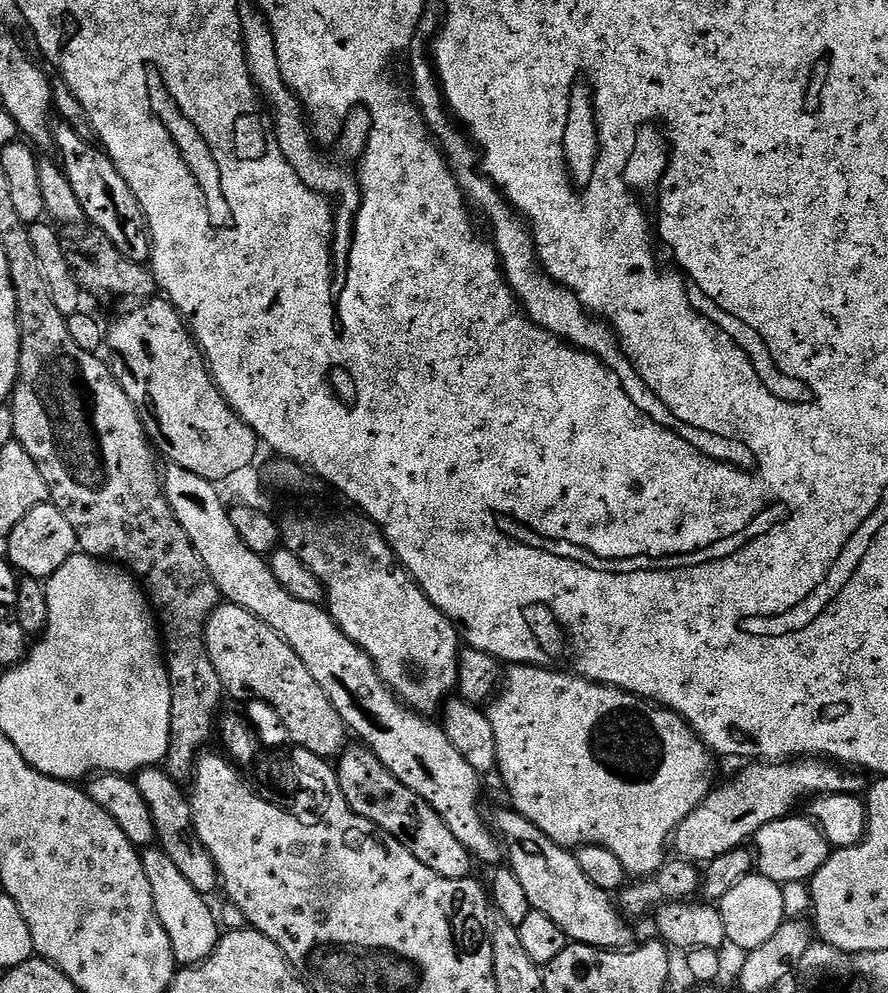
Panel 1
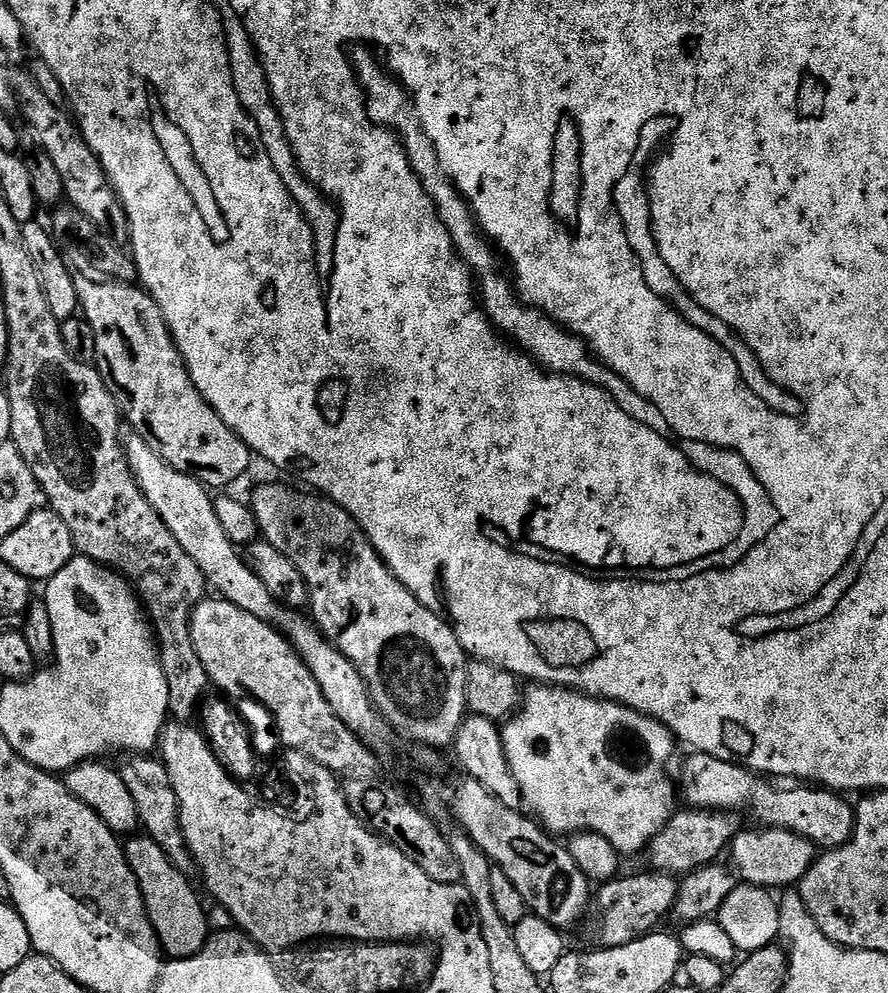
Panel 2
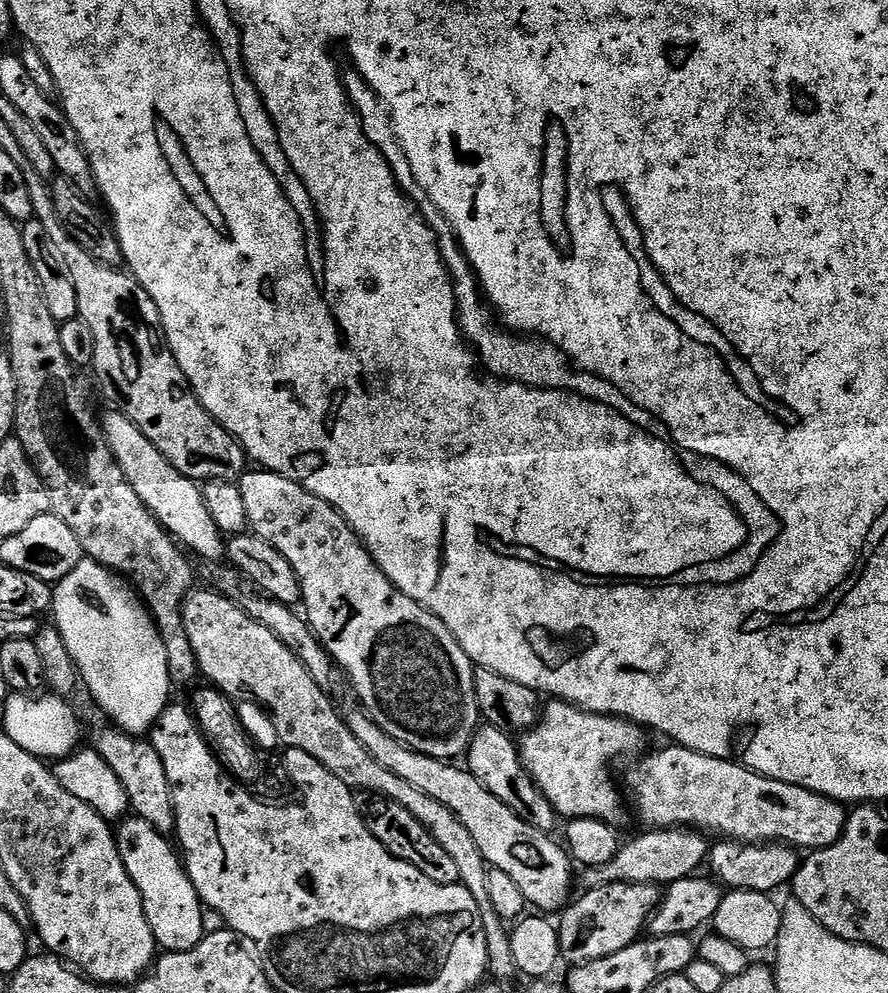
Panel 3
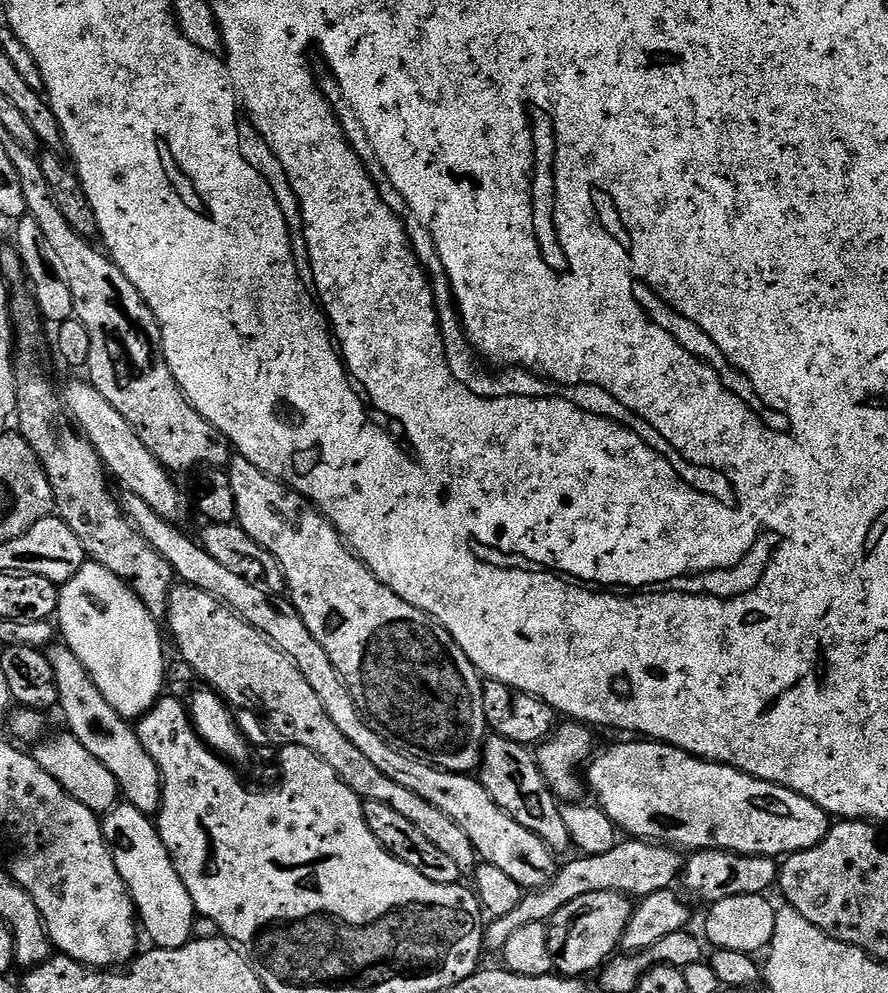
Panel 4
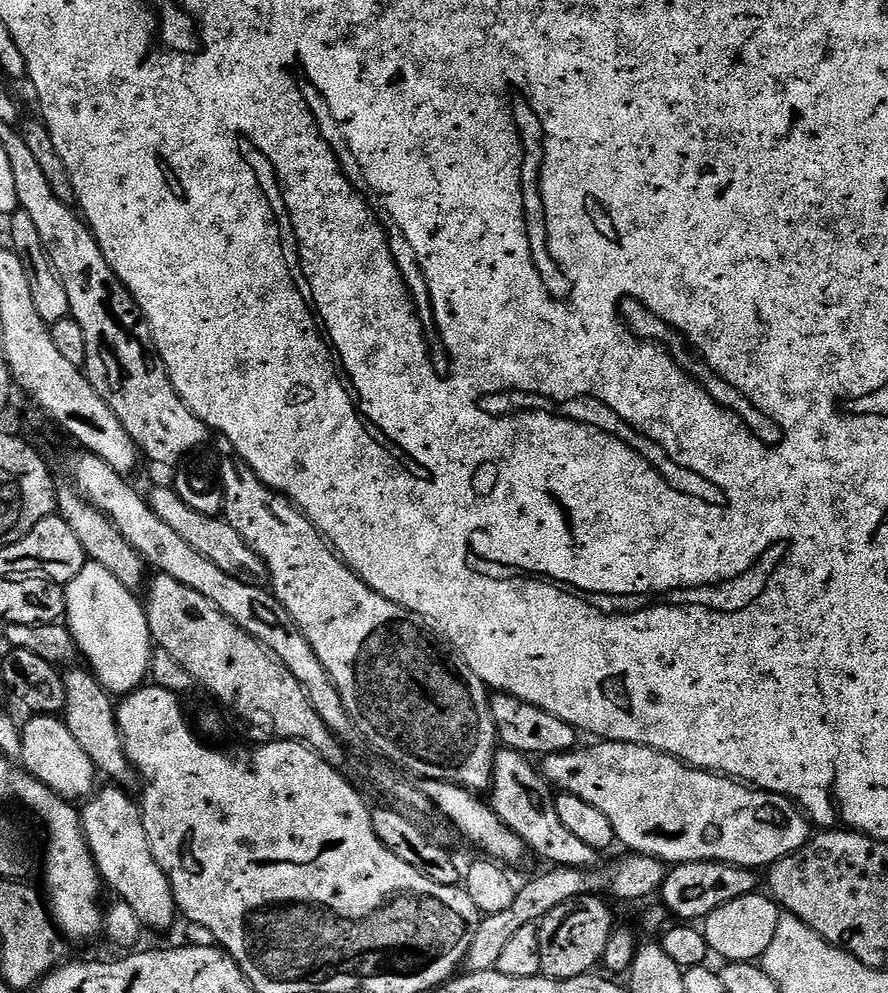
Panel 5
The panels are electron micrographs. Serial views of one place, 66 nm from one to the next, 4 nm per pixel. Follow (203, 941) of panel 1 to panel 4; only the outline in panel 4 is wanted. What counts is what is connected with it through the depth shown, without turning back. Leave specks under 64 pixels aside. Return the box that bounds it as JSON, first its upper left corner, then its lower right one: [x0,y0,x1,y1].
[103,802,198,948]

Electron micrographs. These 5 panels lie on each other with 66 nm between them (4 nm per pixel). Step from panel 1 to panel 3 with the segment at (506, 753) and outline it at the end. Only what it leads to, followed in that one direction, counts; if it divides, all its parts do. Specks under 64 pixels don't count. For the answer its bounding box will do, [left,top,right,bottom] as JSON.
[518,699,645,825]

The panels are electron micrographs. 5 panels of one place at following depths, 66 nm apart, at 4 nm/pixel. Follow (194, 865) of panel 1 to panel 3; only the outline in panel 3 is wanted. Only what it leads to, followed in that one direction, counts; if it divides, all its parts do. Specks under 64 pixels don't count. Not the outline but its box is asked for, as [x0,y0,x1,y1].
[87,722,176,837]

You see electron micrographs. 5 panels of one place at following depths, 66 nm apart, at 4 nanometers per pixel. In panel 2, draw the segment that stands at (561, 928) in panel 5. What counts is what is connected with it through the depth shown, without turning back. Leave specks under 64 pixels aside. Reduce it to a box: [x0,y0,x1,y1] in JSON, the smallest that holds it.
[594,870,680,948]

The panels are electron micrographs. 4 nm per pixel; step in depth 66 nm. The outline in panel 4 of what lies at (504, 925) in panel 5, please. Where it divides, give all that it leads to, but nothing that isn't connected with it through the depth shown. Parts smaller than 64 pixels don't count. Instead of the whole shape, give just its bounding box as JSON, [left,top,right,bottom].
[484,838,686,953]

